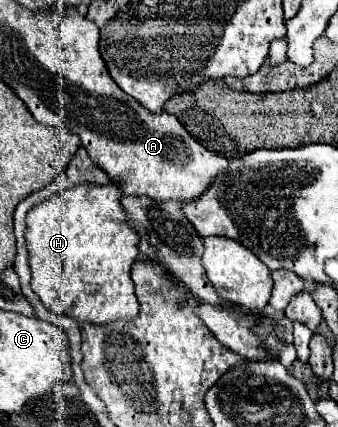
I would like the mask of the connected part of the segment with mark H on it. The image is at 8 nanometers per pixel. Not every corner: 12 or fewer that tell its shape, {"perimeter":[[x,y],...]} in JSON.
{"perimeter":[[121,190],[27,214],[31,290],[53,314],[133,320],[139,234]]}

